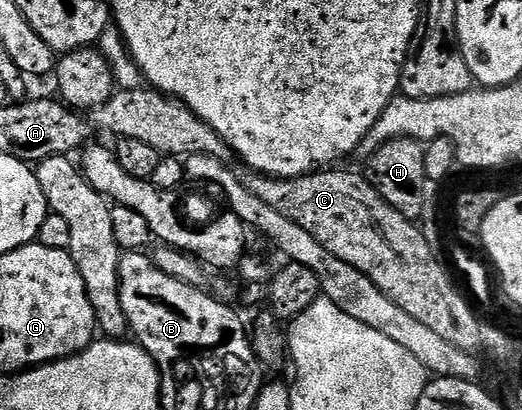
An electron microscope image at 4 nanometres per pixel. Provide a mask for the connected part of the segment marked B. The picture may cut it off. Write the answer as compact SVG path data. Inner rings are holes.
M122 253L119 280L123 312L127 312L132 337L154 362L167 363L176 358L183 360L182 366L189 362L193 370L204 370L202 362L213 356L205 354L205 350L217 350L217 354L231 350L231 354L245 354L245 360L253 354L247 326L231 307L224 306L220 297L204 289L167 276L148 253Z

